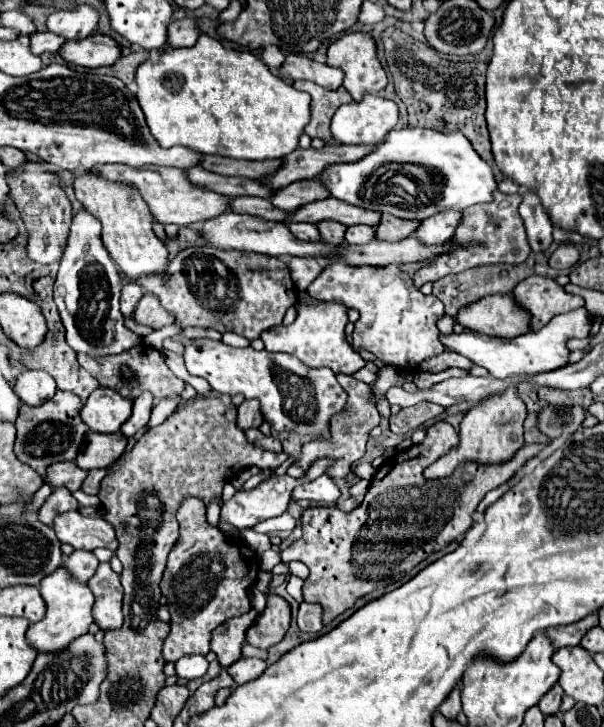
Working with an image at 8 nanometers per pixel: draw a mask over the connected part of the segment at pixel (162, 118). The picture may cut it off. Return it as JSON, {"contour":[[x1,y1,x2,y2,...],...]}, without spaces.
{"contour":[[204,33,198,37,194,47,164,51,156,63,144,61,136,75,136,99,146,115,150,133,156,137,160,147,182,145,198,153,250,161,280,159,298,147,298,139,310,121,308,93,302,93,272,75,270,69,250,51,226,49,218,39]]}

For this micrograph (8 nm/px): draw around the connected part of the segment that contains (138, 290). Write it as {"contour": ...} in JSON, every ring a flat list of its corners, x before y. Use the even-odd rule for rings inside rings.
{"contour":[[126,283,122,287,122,299,120,299,120,305,122,305,122,315,124,317,132,317,134,309,136,309,136,303,140,301,140,297,144,295,142,287,138,283]]}

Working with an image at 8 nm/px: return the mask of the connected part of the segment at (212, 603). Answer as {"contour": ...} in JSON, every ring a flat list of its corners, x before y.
{"contour":[[186,499,180,509,178,509,178,523,180,523,180,537,178,537,178,545,172,547,170,555,168,555,168,565,164,571,164,577,160,581,160,589,162,595,168,599,170,603,170,633,164,639,164,647,162,647,162,655,164,661,178,661,184,655,190,653,200,653,206,655,210,651,210,633,214,627,218,627,220,623,224,623,230,617,242,615,246,611,250,611,250,599,248,599,248,589,256,583,256,575,258,575,258,555,246,547,246,555,242,549,242,543,238,541,226,541,224,535,220,533,220,529,210,527,206,523,206,507,204,503,200,503,198,499]]}

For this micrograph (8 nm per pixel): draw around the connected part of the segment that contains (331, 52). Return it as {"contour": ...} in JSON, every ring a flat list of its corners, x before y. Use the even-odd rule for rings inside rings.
{"contour":[[348,33,334,41,328,47,326,63,344,71,344,87,354,101,360,101,366,93,380,93,388,83,368,33]]}

